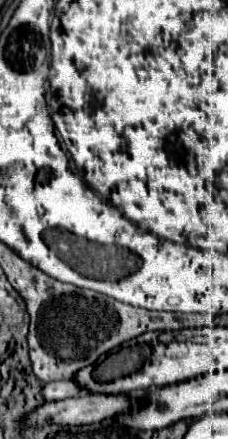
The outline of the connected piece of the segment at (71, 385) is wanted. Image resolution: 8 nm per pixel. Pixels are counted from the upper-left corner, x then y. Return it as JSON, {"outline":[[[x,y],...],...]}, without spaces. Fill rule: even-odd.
{"outline":[[[53,381],[53,383],[45,383],[41,389],[41,395],[47,401],[59,401],[59,399],[75,397],[81,393],[85,391],[81,387],[75,387],[75,381]]]}

